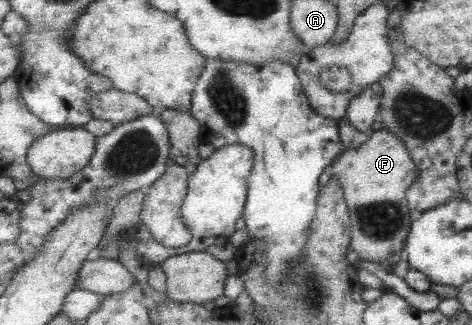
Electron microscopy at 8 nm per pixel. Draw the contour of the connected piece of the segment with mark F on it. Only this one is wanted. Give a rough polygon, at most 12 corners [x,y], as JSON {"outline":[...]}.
{"outline":[[386,129],[332,165],[360,260],[394,272],[418,180]]}

